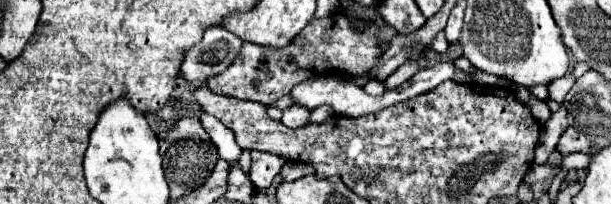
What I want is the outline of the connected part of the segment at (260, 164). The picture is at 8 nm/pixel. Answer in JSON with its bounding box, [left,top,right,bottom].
[249,152,287,188]

